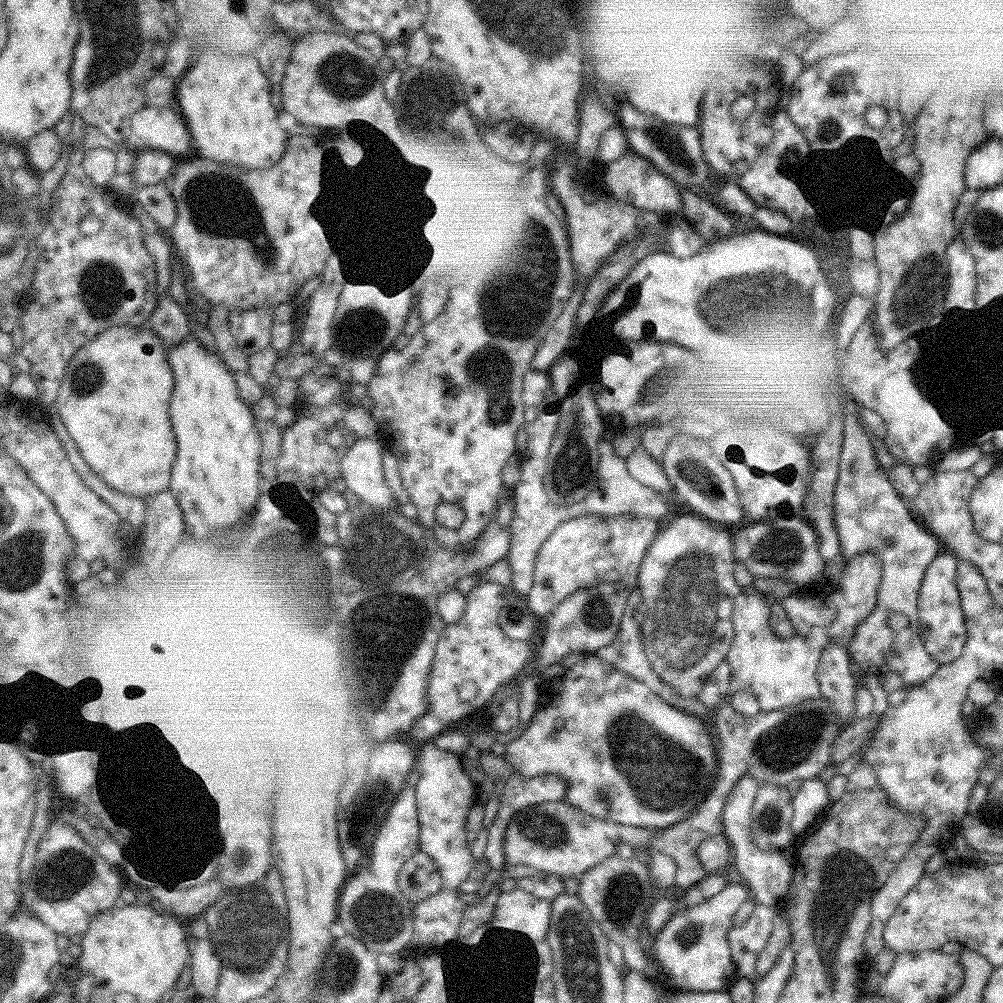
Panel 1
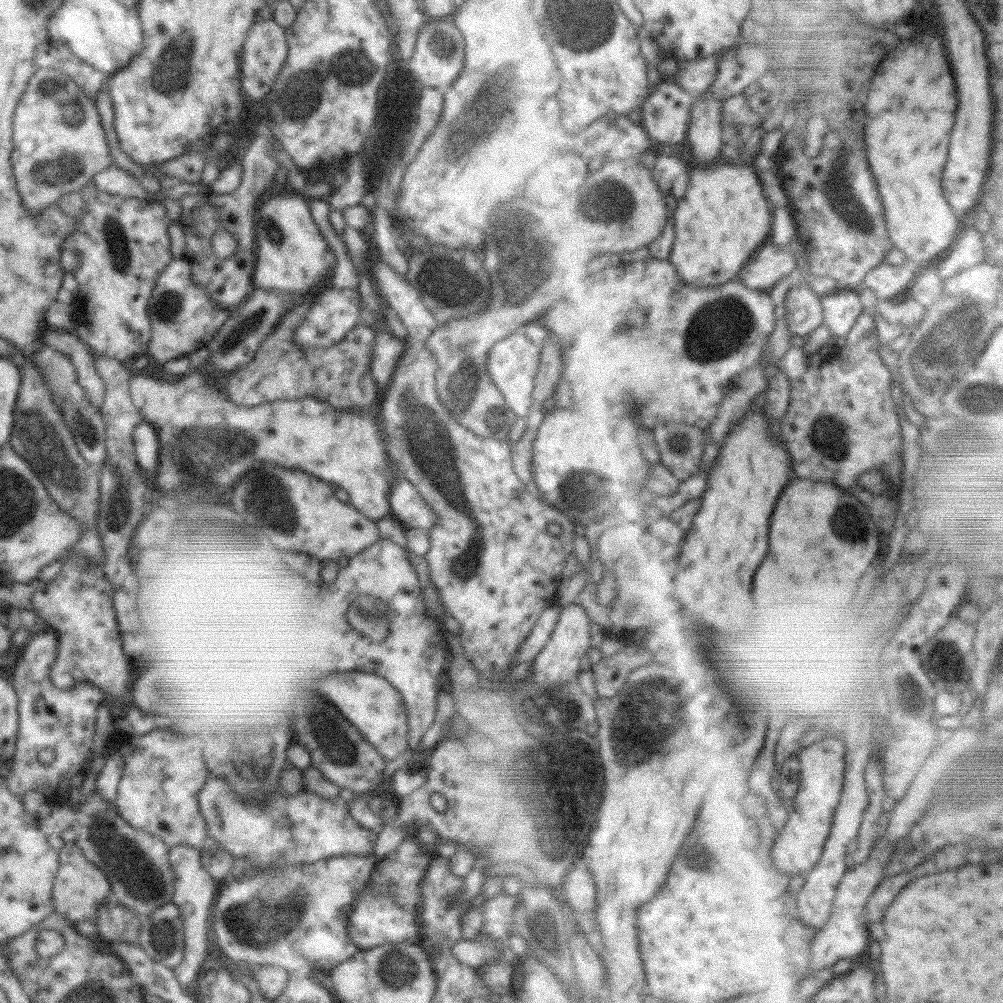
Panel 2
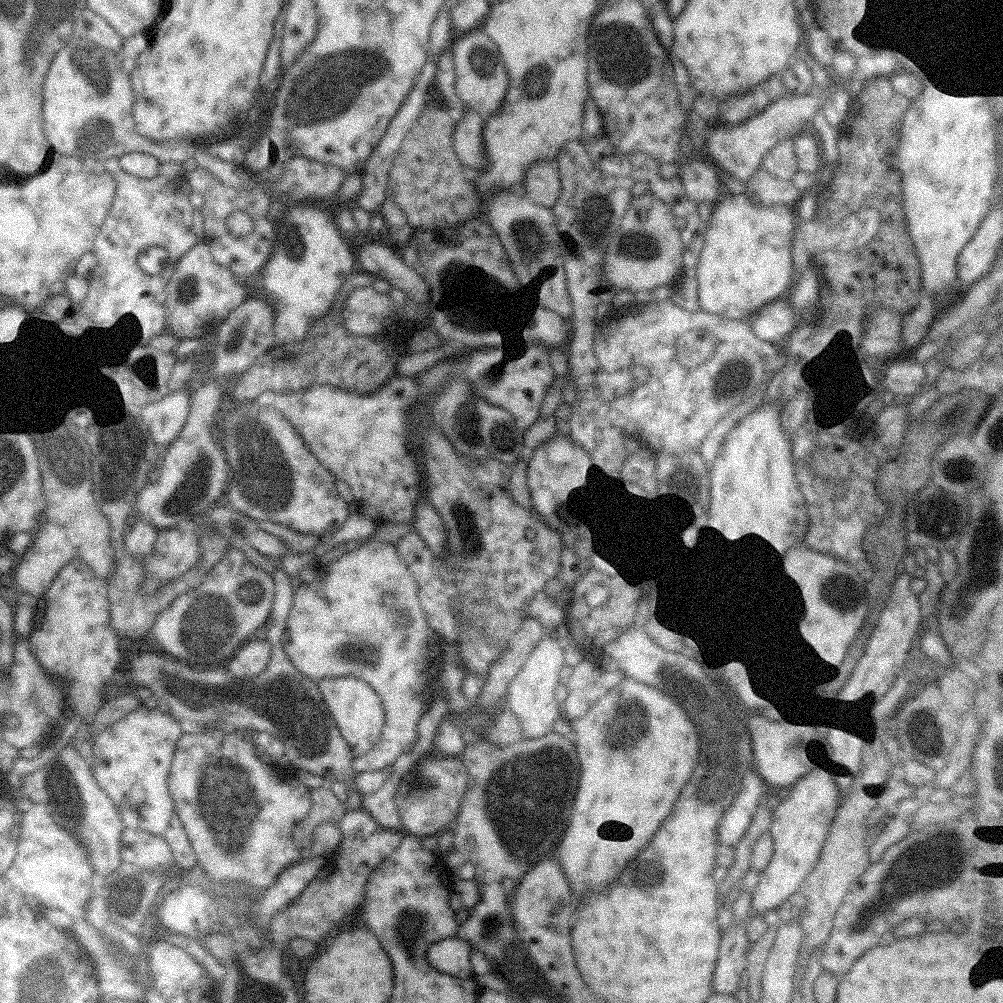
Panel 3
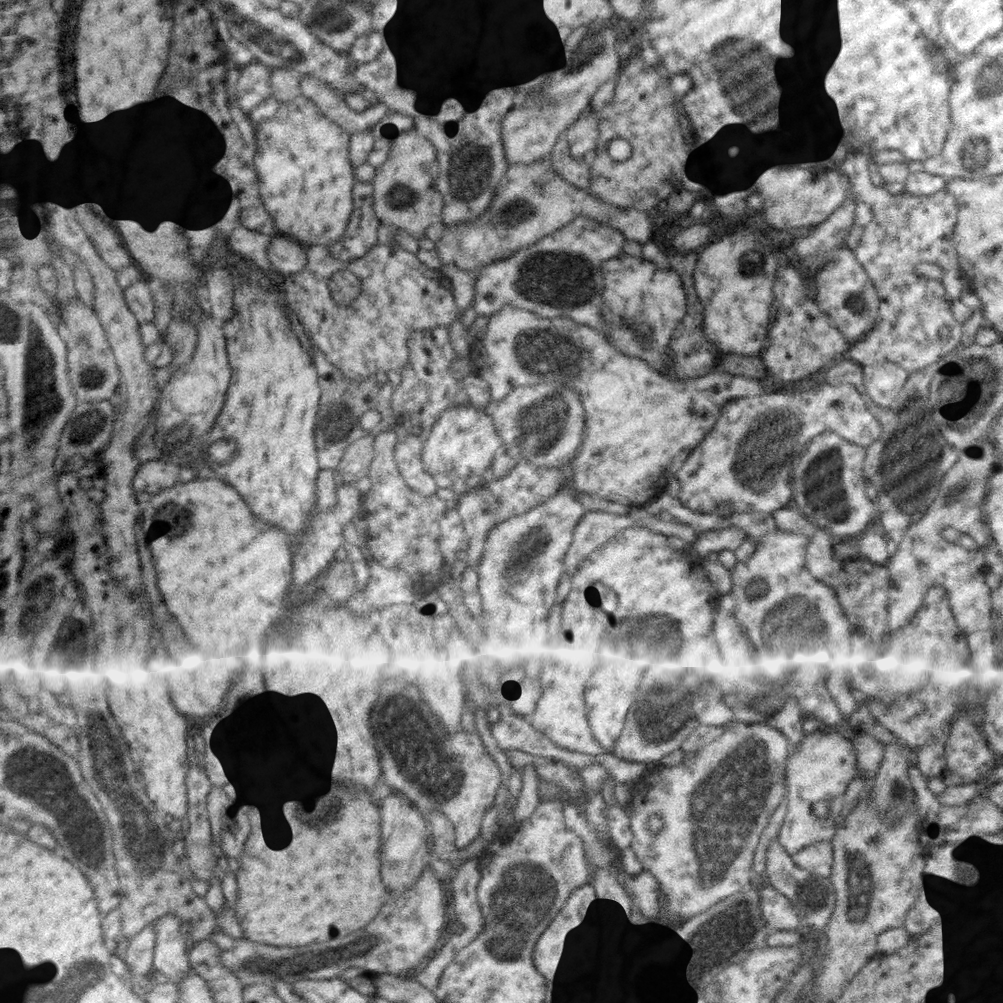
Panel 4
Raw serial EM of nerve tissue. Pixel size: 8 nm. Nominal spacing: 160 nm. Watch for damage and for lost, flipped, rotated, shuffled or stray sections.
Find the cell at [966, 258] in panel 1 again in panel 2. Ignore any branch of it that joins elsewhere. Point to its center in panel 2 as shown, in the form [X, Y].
[1, 390]

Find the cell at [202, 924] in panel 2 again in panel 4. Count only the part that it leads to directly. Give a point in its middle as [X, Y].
[817, 857]

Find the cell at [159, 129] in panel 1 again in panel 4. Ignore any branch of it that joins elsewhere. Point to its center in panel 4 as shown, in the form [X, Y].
[286, 256]

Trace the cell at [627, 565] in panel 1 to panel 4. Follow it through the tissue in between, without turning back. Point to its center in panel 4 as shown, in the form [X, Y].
[607, 695]

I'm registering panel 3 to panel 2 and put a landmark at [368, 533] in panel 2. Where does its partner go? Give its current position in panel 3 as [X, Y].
[357, 531]

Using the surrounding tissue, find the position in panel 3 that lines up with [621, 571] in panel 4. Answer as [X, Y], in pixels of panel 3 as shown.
[390, 589]

